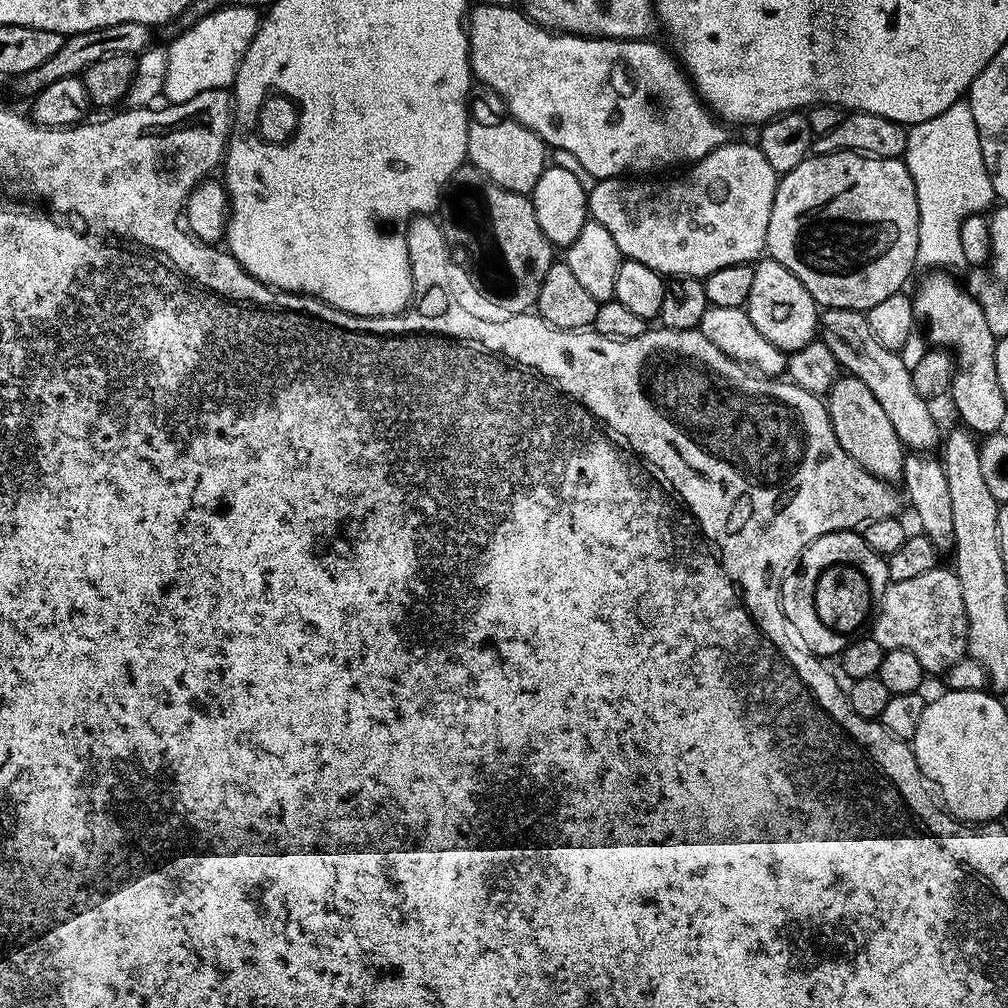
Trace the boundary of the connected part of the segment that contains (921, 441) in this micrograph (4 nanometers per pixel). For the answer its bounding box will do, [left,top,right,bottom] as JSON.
[818,308,942,453]

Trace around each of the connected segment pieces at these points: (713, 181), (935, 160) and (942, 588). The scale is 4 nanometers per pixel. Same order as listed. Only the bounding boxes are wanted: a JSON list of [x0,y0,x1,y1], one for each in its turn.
[[588,142,778,278],[902,103,996,270],[870,567,968,674]]

